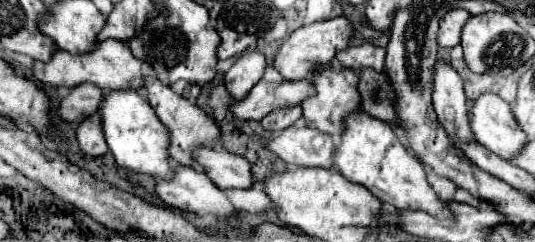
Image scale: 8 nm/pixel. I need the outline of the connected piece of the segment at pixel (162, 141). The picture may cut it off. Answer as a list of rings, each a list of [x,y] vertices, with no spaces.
[[[133,89],[103,91],[103,99],[99,101],[97,113],[101,115],[103,121],[103,133],[109,151],[115,155],[119,165],[141,173],[149,173],[153,177],[171,177],[171,165],[167,153],[169,133],[139,91]]]

